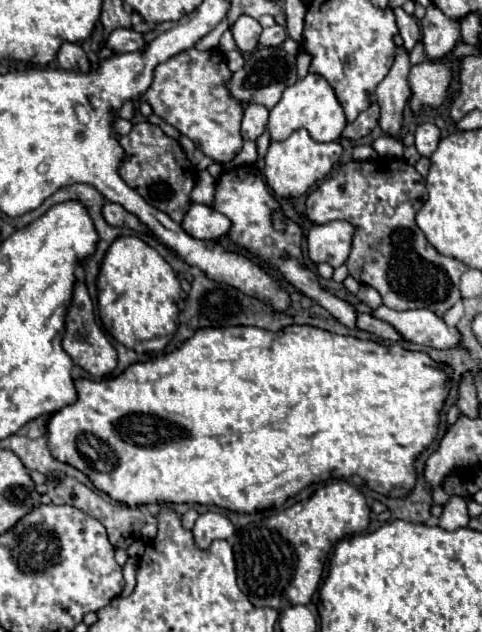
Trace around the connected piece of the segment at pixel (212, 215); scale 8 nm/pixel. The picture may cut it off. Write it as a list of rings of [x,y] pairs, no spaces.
[[[193,204],[181,222],[183,230],[199,240],[217,240],[229,232],[231,220],[205,204]]]

